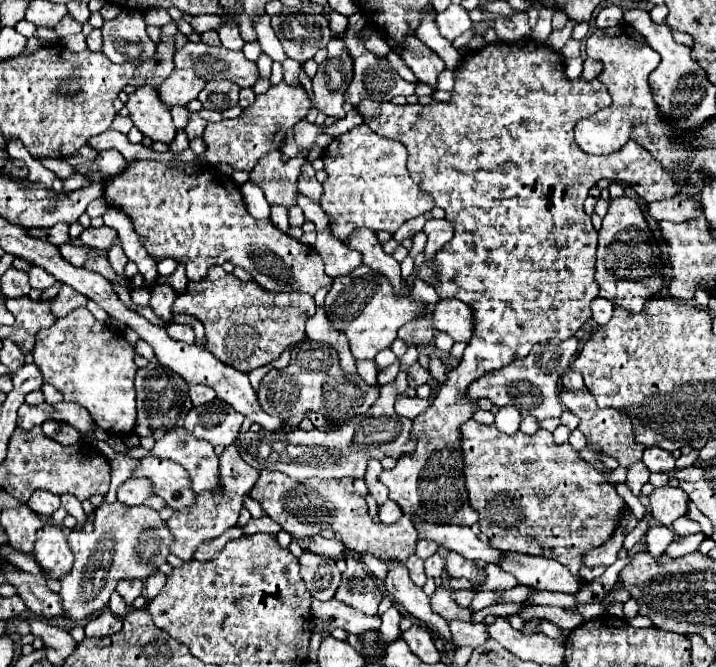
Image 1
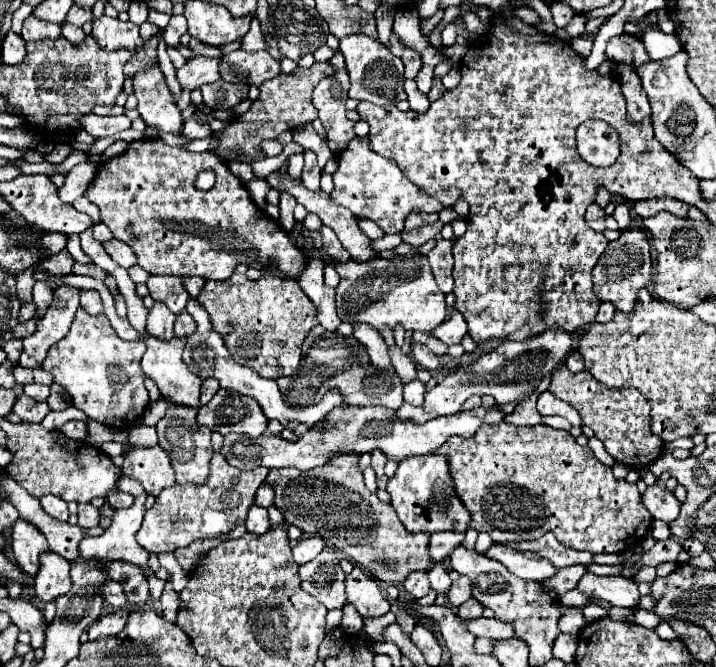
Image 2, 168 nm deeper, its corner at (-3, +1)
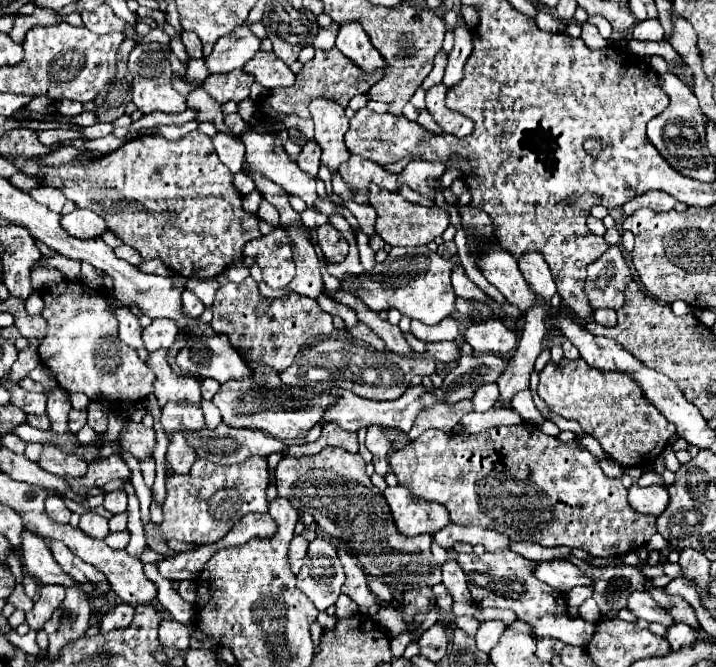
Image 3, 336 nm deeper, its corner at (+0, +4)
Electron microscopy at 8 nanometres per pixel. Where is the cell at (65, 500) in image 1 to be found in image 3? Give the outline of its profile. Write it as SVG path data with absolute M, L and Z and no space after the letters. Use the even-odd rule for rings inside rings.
M85 511L85 513L81 513L79 529L85 531L87 535L91 535L91 537L99 537L99 539L103 539L103 537L109 533L107 519L101 517L101 515L97 515L95 511Z

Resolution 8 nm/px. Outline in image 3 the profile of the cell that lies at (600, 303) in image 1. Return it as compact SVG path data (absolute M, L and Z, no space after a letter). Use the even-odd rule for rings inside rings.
M597 309L597 311L593 313L593 319L595 319L597 323L605 325L605 327L613 327L613 325L617 323L617 315L615 315L613 309Z

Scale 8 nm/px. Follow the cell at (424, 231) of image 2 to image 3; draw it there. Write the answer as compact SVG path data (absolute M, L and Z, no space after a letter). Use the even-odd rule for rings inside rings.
M371 187L371 205L377 209L377 225L375 231L383 237L385 243L389 245L427 245L435 237L439 237L447 225L449 225L449 215L447 211L439 207L423 207L423 205L411 205L407 203L401 195L385 193L385 189Z

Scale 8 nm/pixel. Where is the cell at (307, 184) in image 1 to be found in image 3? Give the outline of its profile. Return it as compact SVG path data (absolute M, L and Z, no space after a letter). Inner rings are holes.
M305 141L303 151L301 151L299 159L297 159L297 165L301 167L301 171L309 173L311 177L317 177L319 159L321 159L321 147L315 141Z

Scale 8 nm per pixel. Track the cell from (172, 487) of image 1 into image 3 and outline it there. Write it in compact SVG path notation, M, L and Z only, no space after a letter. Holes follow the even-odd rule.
M129 423L129 425L125 425L121 429L119 441L121 441L121 449L131 453L139 463L151 459L153 449L157 445L155 431L147 429L143 423Z

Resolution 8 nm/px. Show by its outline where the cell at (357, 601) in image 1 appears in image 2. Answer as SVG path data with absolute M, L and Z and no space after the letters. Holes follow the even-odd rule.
M357 566L346 576L346 596L364 618L382 616L390 610L388 600L378 588L378 582Z

